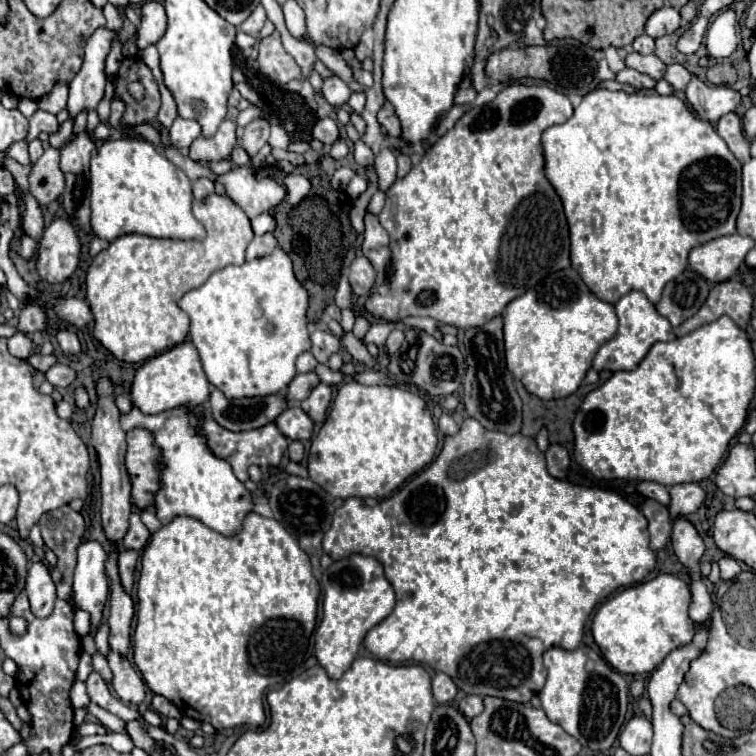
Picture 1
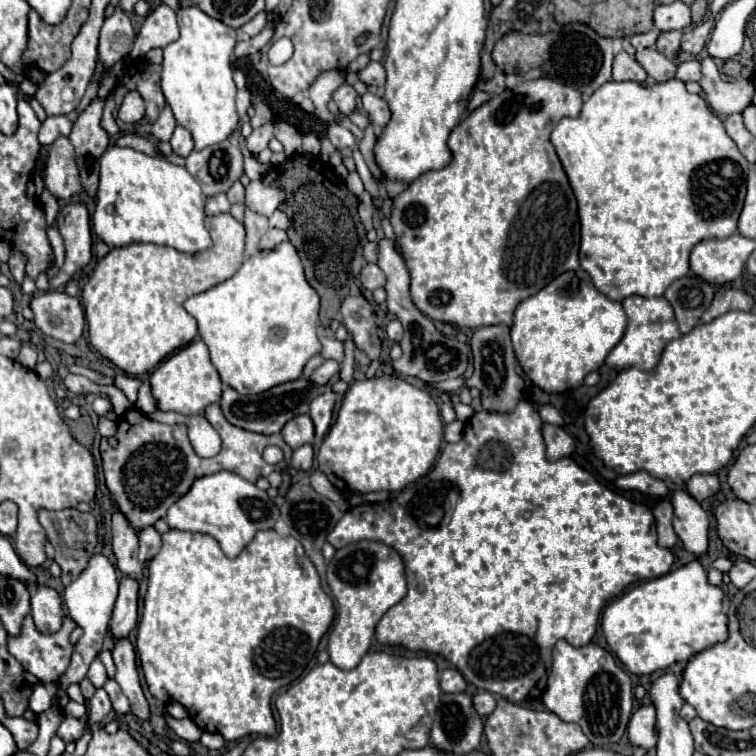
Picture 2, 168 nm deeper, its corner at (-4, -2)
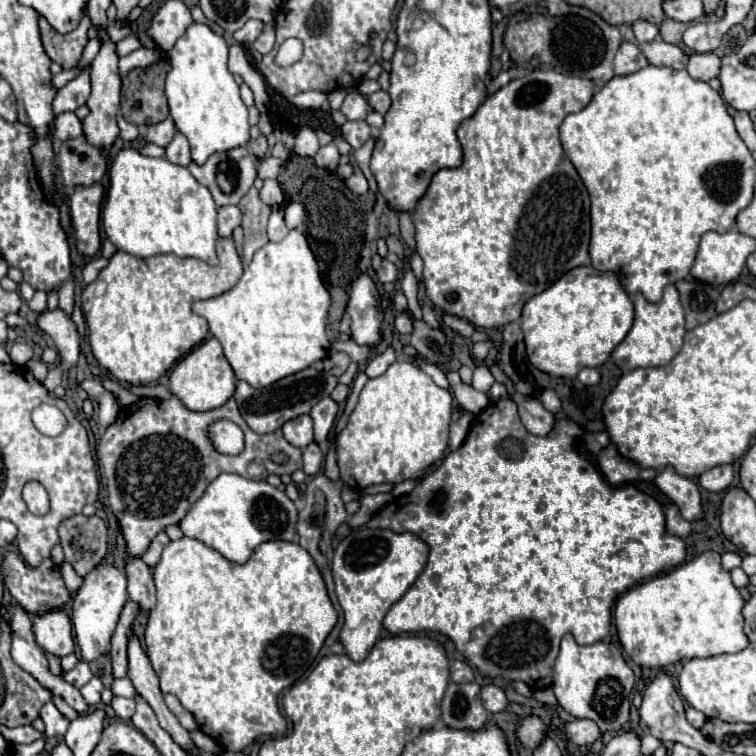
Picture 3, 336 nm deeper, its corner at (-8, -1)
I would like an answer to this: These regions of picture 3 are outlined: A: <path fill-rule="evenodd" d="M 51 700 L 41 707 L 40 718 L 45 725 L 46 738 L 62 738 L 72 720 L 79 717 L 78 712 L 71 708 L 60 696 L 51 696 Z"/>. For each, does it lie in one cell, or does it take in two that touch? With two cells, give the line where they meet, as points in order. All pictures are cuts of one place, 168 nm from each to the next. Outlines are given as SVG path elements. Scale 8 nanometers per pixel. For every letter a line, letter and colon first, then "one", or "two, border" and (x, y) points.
A: two, border (50, 701), (60, 711), (70, 721)

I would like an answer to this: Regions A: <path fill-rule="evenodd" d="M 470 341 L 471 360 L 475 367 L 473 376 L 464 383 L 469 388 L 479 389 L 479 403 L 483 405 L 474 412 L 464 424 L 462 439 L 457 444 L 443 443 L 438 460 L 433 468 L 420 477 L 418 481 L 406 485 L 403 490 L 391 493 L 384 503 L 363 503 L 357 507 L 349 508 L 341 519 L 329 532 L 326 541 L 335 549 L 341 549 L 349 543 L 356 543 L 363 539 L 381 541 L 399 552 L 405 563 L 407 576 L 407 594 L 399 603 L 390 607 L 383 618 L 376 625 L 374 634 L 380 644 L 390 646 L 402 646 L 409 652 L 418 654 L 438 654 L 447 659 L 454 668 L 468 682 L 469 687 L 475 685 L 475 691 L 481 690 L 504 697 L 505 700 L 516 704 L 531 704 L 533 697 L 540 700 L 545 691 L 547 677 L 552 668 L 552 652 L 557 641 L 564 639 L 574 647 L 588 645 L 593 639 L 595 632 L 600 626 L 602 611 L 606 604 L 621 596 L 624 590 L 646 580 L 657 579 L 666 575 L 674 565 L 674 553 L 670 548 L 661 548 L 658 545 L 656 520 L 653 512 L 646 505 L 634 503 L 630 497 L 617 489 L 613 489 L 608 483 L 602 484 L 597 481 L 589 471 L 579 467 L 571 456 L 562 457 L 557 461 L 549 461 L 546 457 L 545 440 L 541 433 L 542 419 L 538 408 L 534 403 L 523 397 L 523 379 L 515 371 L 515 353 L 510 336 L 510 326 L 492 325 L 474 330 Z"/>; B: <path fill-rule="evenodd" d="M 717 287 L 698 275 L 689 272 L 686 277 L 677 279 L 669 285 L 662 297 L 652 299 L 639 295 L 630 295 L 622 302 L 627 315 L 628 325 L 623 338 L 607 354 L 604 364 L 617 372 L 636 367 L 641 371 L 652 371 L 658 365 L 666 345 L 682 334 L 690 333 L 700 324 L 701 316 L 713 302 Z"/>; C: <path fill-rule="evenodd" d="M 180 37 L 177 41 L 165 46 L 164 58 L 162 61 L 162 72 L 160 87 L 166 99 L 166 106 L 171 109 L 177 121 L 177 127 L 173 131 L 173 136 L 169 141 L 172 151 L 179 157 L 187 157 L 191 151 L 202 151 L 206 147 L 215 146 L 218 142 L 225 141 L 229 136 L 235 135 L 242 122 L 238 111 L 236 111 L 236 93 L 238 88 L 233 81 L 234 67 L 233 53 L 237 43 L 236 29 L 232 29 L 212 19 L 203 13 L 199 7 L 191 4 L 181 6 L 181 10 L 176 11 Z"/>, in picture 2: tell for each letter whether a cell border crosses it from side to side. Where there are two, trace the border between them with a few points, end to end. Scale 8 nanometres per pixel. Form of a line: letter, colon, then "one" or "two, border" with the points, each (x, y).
A: two, border (524, 397), (511, 411), (486, 411), (480, 408)
B: two, border (664, 295), (672, 307), (681, 334)
C: two, border (178, 126), (182, 126), (188, 131), (194, 150)

